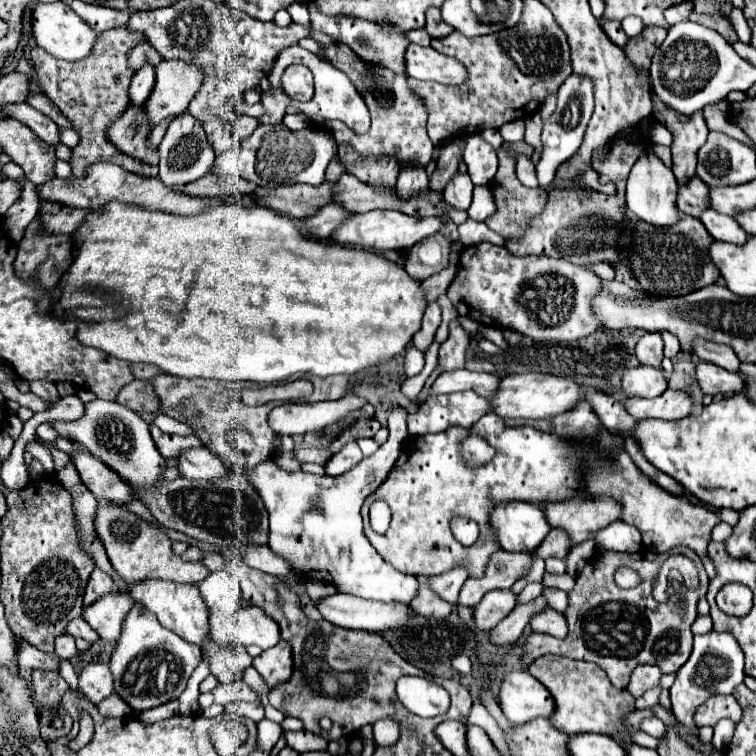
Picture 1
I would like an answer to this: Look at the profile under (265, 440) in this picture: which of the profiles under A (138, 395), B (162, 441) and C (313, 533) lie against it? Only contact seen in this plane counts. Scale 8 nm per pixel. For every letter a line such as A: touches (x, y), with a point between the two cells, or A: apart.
A: touches (156, 394)
B: touches (199, 438)
C: touches (264, 461)

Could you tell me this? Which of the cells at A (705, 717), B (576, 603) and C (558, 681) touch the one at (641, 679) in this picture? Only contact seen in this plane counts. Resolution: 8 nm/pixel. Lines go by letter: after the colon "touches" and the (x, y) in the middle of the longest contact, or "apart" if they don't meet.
A: apart
B: touches (643, 664)
C: touches (630, 693)

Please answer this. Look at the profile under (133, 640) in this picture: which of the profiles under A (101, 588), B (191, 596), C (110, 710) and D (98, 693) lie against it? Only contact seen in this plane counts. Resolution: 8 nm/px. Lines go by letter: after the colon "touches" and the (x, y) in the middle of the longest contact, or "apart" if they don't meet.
A: apart
B: touches (166, 627)
C: touches (124, 700)
D: touches (112, 677)

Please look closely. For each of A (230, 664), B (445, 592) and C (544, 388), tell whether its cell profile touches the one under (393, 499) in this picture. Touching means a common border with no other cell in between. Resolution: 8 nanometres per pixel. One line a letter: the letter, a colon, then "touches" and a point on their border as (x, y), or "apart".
A: apart
B: touches (451, 569)
C: touches (497, 414)

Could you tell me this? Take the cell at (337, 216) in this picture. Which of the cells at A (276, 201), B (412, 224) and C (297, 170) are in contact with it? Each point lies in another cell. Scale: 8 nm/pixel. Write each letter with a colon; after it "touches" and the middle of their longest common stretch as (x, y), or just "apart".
A: touches (318, 209)
B: touches (341, 226)
C: apart

